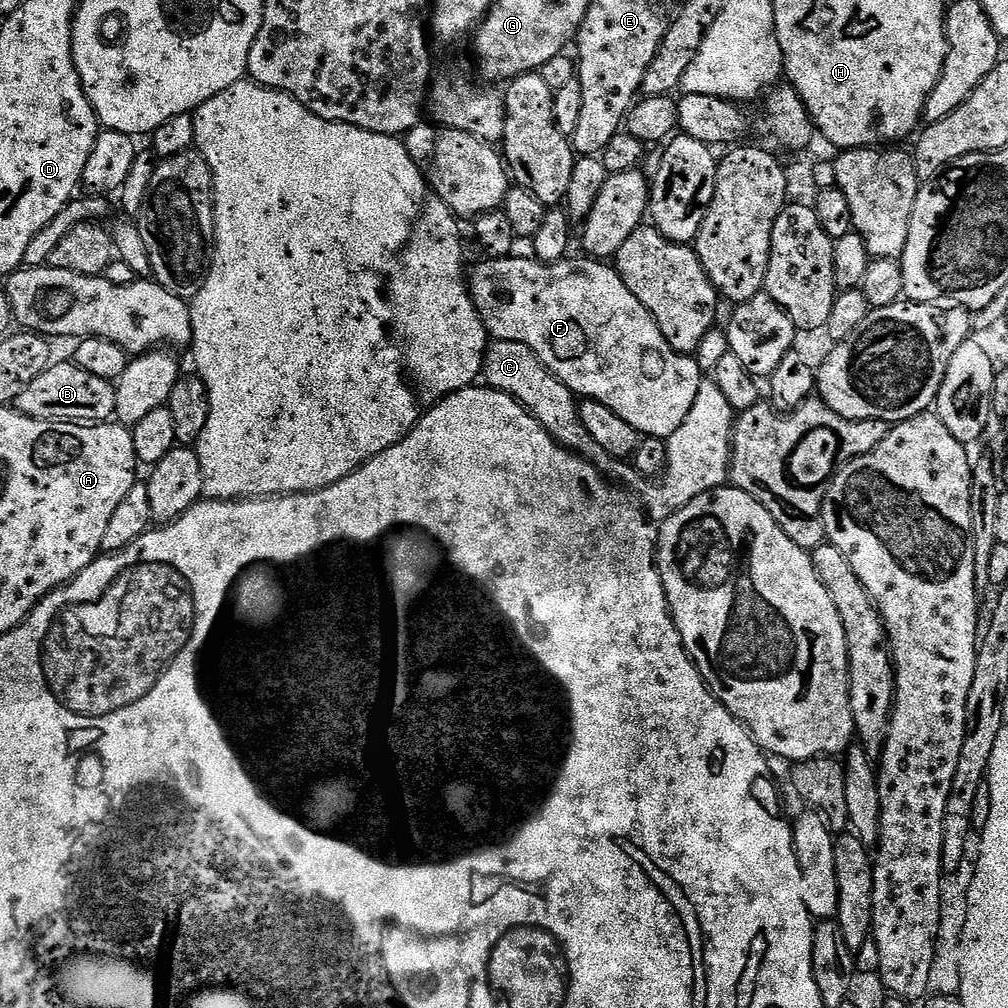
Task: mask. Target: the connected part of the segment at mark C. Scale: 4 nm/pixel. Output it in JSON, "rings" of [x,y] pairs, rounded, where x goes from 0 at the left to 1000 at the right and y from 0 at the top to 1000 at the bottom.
{"rings":[[[488,337],[480,347],[478,364],[480,364],[479,380],[498,391],[508,393],[513,401],[523,405],[525,410],[531,413],[536,424],[540,425],[553,440],[557,440],[564,448],[582,454],[592,462],[598,461],[601,450],[585,435],[585,431],[581,431],[581,425],[575,418],[572,394],[545,371],[524,343],[518,343],[518,339]]]}

